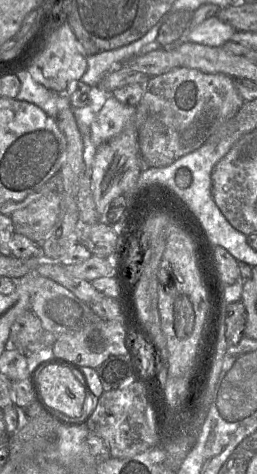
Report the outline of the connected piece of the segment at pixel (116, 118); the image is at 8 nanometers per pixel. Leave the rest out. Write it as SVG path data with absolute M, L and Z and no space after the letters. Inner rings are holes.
M112 93L90 126L90 134L82 135L83 159L91 169L97 147L120 134L132 120L136 107L120 103Z

